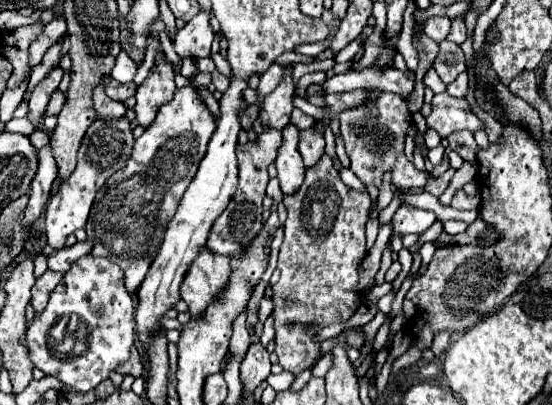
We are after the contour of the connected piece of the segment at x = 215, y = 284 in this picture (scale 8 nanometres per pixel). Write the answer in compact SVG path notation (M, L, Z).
M203 247L193 263L189 265L183 283L181 283L181 299L189 305L191 317L199 317L201 311L217 297L217 291L225 285L229 275L229 259L227 255L211 253L209 247Z

